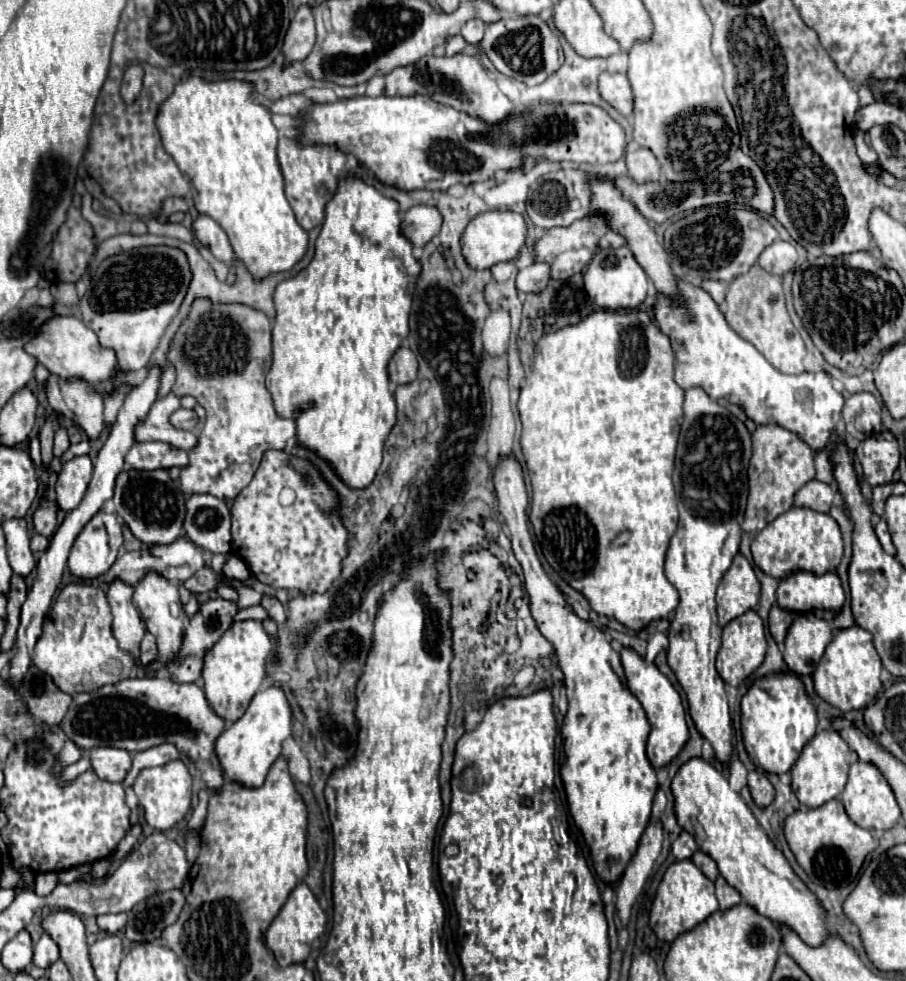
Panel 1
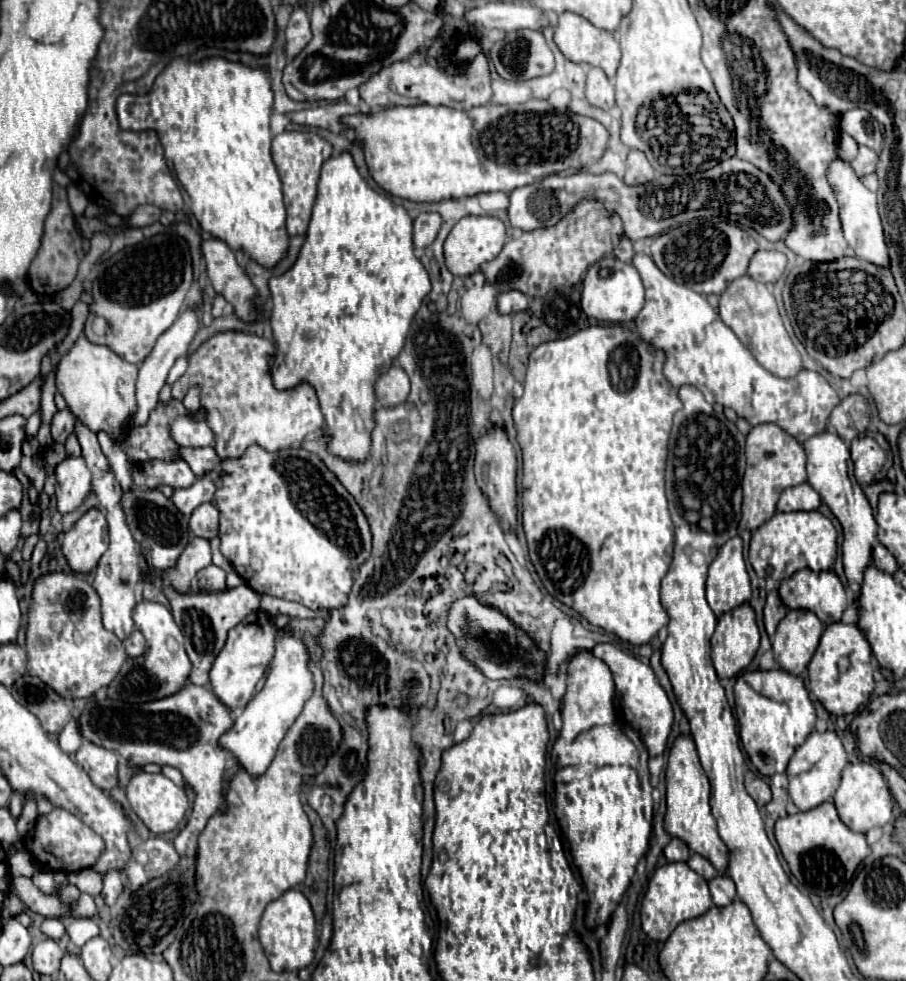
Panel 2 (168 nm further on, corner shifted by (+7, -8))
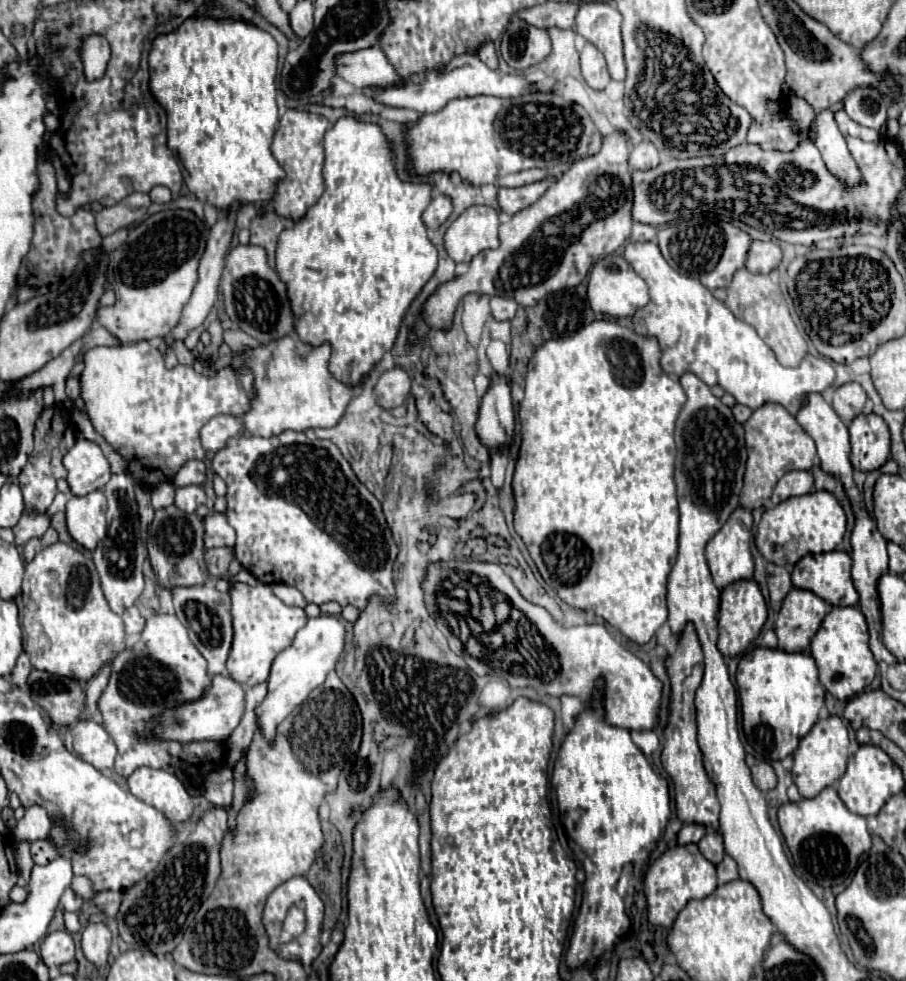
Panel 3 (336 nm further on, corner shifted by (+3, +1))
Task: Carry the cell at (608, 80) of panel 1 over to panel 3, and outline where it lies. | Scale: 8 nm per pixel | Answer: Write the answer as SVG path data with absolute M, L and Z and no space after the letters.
M587 42L581 50L581 74L585 82L595 90L603 90L611 80L603 54L591 42Z

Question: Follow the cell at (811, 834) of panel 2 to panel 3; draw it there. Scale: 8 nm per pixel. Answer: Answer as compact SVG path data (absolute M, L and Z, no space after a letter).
M825 788L815 798L803 798L799 802L787 802L779 806L777 818L785 844L793 856L797 876L823 888L831 888L849 880L855 874L859 856L871 848L871 834L865 818L849 812L833 788Z

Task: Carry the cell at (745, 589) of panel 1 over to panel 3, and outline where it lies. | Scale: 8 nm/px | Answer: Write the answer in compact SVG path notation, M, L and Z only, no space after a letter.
M739 506L729 516L729 520L721 526L721 530L707 542L705 556L707 556L707 564L711 568L711 576L715 580L715 586L719 590L723 590L731 582L753 578L753 556L751 556L751 548L749 548L749 544L751 544L751 528L753 528L751 510L745 510L743 506Z

